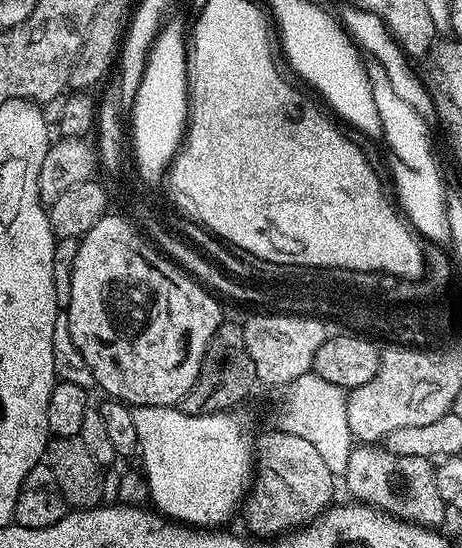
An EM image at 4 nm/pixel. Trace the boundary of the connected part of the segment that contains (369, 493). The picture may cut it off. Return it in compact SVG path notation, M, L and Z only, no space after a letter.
M360 444L353 447L350 462L346 462L346 470L342 477L342 484L348 487L348 492L353 501L369 504L371 508L379 508L395 516L397 520L406 520L410 524L421 526L440 526L446 513L446 505L442 494L438 490L438 482L434 471L433 461L414 458L410 454L394 454L386 446L376 444Z

